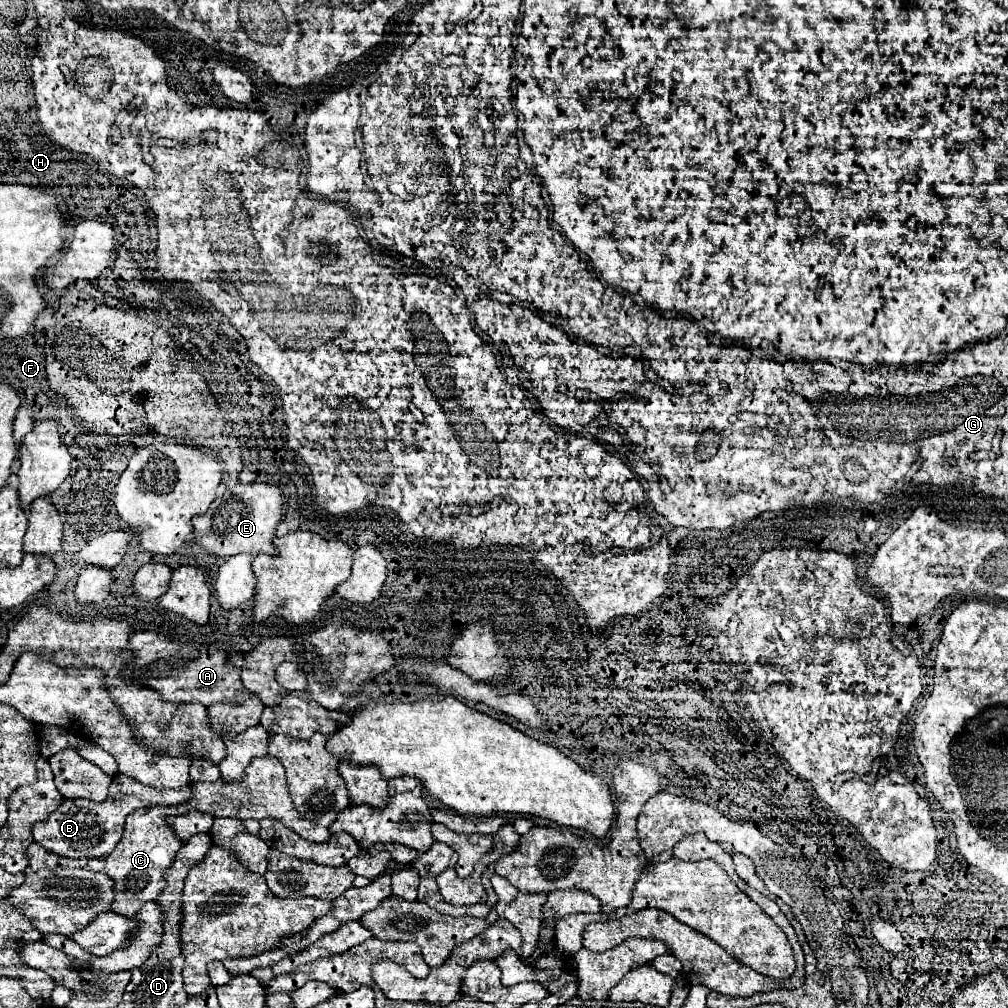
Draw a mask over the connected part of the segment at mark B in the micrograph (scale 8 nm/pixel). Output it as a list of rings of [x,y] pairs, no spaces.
[[[116,775],[104,801],[96,803],[88,799],[64,799],[46,821],[40,821],[32,827],[32,837],[36,843],[64,857],[104,857],[118,845],[124,831],[124,819],[130,811],[152,805],[178,805],[186,803],[186,799],[190,799],[190,787],[184,787],[184,791],[154,791],[154,787],[146,787],[132,777]]]

